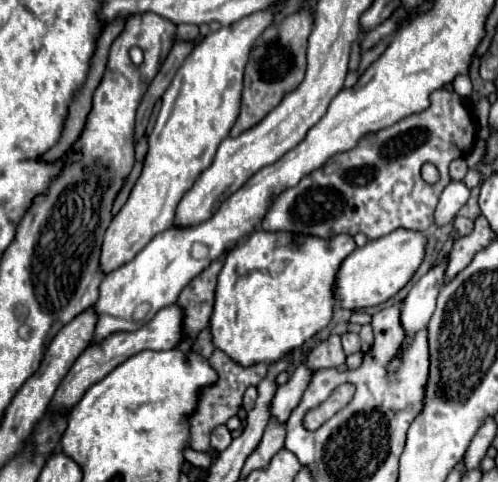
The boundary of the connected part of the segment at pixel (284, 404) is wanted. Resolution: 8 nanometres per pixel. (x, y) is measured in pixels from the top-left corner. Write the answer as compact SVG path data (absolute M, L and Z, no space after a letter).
M299 365L295 369L295 373L291 375L291 379L277 389L275 397L269 403L271 417L275 417L277 423L283 425L287 421L287 417L291 415L291 411L299 405L301 395L307 389L309 381L311 381L311 371L305 365Z

